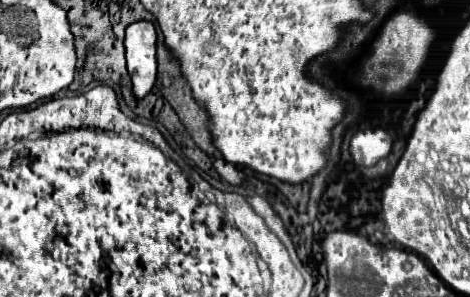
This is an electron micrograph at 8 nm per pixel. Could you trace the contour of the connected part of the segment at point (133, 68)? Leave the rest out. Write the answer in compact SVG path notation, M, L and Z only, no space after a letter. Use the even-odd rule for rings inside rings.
M137 21L125 29L127 69L133 81L133 93L145 97L155 85L157 75L157 31L151 21Z

